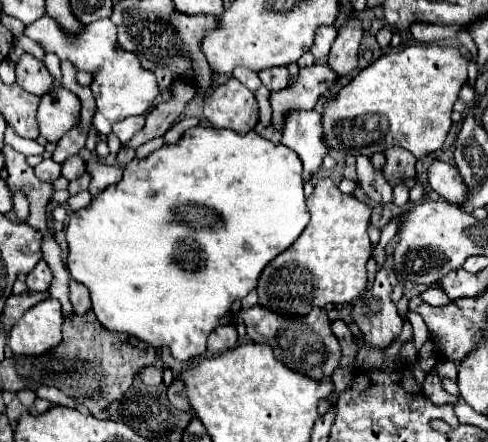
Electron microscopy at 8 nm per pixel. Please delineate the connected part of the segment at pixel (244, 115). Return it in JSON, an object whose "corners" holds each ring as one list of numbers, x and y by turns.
{"corners":[[231,77,209,97,205,97,203,115,213,127,247,133,255,127,259,111,255,95]]}

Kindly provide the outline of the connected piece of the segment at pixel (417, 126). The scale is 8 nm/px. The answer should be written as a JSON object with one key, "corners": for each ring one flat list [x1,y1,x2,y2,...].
{"corners":[[411,45,403,51,391,51,383,57,379,57,377,61,373,61,369,67,365,67,351,83,347,83,335,97,327,97,323,101,323,141,329,149,337,149,343,151,345,155,365,155,365,157,373,157,375,153,381,153,393,145,399,145,407,151,411,151,417,159,423,157,427,151,439,151,441,145,445,143,445,137,449,133,451,127,451,111,453,111,453,103,459,97,459,89,461,85,467,81,467,59,459,53,459,49,455,47,439,47,439,45,429,45,429,47,421,47,421,45]]}

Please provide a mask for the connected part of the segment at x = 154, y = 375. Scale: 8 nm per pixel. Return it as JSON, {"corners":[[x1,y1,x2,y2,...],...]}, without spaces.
{"corners":[[143,367,137,377,141,379,141,383,147,383,147,385,161,385,161,369,157,367]]}

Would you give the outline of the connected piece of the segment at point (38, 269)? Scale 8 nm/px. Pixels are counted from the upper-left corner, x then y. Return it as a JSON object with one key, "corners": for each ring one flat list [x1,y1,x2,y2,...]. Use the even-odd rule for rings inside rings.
{"corners":[[41,259,35,265,35,269,31,273,27,273,27,281,25,283,27,283,29,291,47,291,49,285,51,285,51,281,53,281,53,273,47,267,47,263]]}

